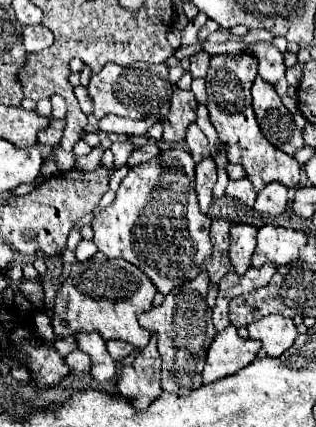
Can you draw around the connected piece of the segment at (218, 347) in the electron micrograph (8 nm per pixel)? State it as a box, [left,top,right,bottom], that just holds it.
[203,325,261,385]

